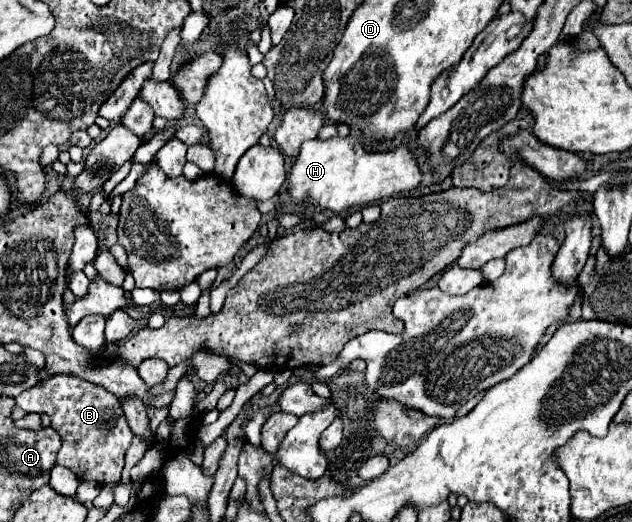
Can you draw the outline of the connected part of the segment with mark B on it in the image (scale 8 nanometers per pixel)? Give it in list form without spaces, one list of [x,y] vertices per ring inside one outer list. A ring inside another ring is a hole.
[[[52,375],[20,393],[16,405],[24,411],[50,415],[52,427],[56,427],[62,437],[62,447],[56,459],[58,465],[68,467],[84,481],[96,481],[100,485],[120,481],[124,453],[132,441],[132,431],[114,393],[108,393],[102,385],[82,381],[76,375]]]

